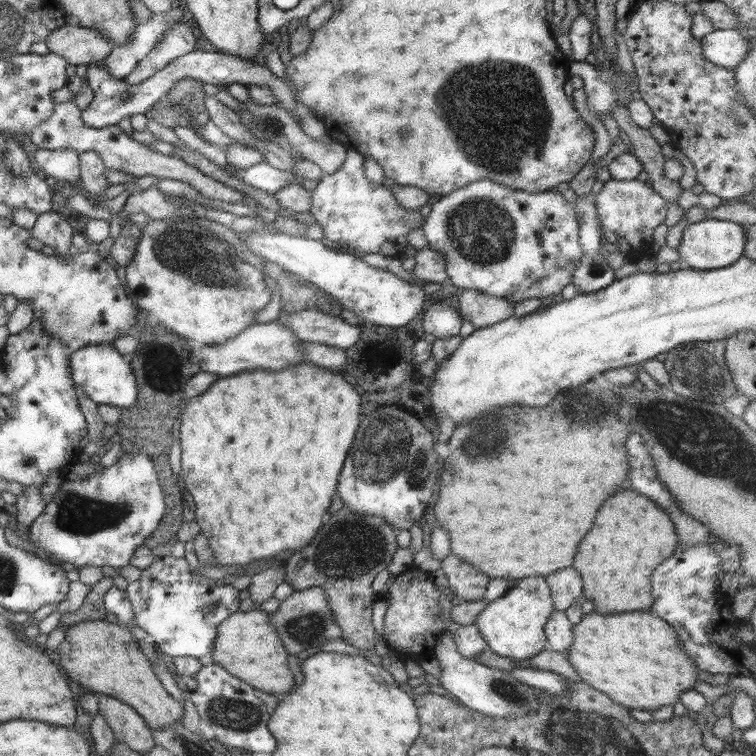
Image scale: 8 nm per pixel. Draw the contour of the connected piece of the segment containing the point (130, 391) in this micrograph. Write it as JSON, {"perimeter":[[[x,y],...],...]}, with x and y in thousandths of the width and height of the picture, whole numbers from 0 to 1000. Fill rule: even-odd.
{"perimeter":[[[149,455],[112,456],[98,466],[90,466],[89,475],[97,512],[112,520],[126,534],[143,534],[159,541],[179,534],[181,511],[172,480],[167,471],[157,470]]]}

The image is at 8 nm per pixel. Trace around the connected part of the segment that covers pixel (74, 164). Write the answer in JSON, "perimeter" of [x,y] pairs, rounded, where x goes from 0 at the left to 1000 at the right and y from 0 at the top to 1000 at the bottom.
{"perimeter":[[[94,196],[78,198],[50,197],[44,206],[49,217],[50,229],[65,237],[89,239],[91,242],[102,239],[106,233],[106,216],[103,202]]]}

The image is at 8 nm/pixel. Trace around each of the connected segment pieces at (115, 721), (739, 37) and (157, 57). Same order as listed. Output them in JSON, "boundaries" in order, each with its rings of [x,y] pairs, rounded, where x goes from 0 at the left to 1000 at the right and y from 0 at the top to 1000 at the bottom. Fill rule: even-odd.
{"boundaries":[[[[126,918],[130,946],[139,951],[153,980],[163,981],[173,992],[187,997],[197,995],[205,985],[198,963],[171,934],[138,919]]],[[[943,38],[926,52],[927,71],[954,90],[970,91],[988,71],[991,52],[972,38]]],[[[234,29],[231,36],[216,45],[213,54],[194,69],[180,85],[179,90],[165,101],[168,112],[181,111],[205,98],[234,74],[253,69],[258,61],[258,50],[253,37],[243,29]]]]}

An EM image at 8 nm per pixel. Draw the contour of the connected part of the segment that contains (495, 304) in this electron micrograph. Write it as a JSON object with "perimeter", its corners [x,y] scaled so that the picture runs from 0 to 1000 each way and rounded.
{"perimeter":[[[615,384],[606,392],[607,417],[635,435],[676,419],[680,401],[671,396],[647,392],[628,384]]]}

